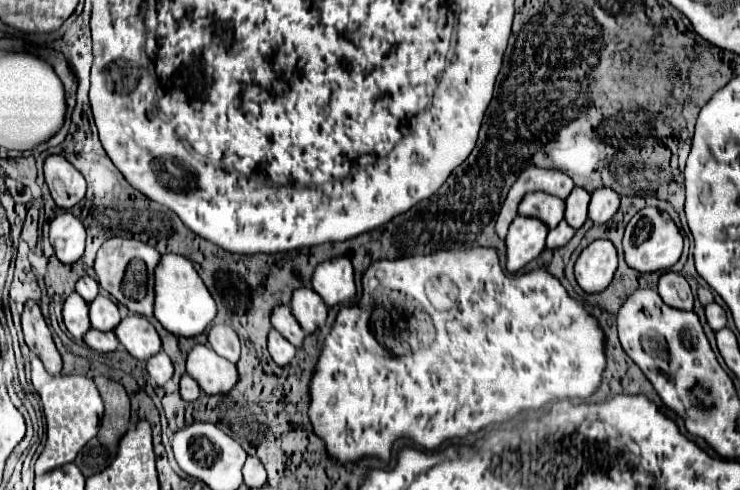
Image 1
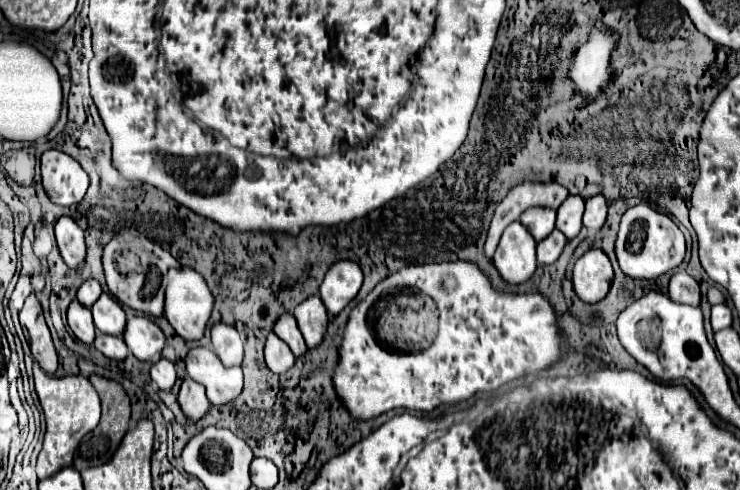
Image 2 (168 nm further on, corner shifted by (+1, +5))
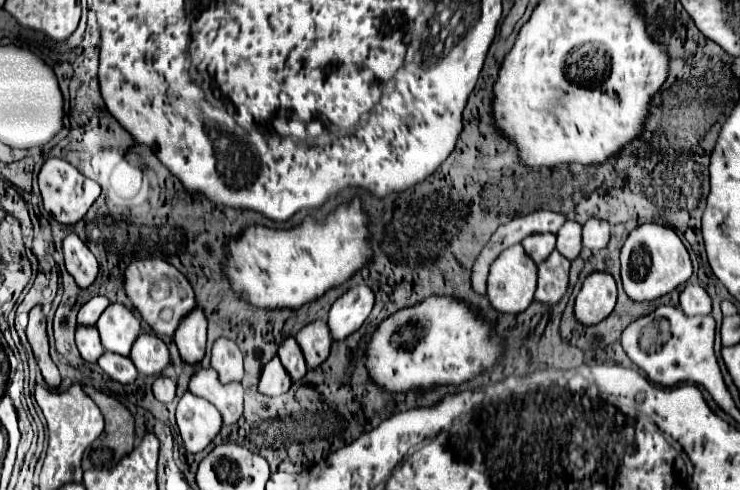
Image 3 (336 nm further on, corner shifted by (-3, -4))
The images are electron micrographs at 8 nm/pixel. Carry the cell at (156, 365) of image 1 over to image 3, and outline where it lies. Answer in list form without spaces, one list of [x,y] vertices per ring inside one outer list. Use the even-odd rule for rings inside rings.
[[[160,376],[160,378],[156,378],[156,382],[152,386],[152,392],[154,392],[156,400],[172,402],[174,396],[176,396],[176,382],[168,376]]]

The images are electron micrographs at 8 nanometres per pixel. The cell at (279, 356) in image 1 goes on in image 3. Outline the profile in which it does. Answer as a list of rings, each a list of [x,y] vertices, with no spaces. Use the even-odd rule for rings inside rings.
[[[274,356],[262,370],[262,376],[260,376],[260,386],[258,390],[266,396],[280,396],[284,392],[288,392],[292,386],[292,378],[290,374],[286,372],[286,368],[282,366],[280,358]]]

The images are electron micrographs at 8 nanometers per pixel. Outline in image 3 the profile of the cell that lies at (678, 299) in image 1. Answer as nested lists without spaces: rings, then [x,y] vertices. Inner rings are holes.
[[[688,284],[680,292],[680,308],[686,316],[698,316],[698,314],[710,314],[710,296],[706,290],[698,284]]]

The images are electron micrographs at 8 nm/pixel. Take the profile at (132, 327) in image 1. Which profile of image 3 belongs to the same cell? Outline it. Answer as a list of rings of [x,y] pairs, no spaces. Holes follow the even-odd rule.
[[[142,332],[132,346],[130,358],[140,374],[152,376],[152,374],[160,374],[168,366],[170,354],[168,354],[168,346],[158,336]]]

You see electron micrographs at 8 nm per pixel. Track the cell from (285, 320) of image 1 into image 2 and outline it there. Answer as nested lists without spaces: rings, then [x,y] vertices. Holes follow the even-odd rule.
[[[290,313],[282,315],[282,317],[276,321],[274,333],[290,347],[290,351],[294,353],[294,357],[300,357],[300,355],[306,353],[308,347],[306,347],[304,339],[302,339],[302,333],[300,333],[298,325],[296,325],[296,319],[294,319]]]

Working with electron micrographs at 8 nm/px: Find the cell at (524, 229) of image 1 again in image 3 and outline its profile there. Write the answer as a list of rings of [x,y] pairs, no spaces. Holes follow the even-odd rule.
[[[514,244],[510,248],[506,248],[492,264],[490,268],[490,276],[488,276],[488,290],[486,296],[490,298],[492,306],[500,312],[512,312],[518,314],[522,310],[526,310],[532,300],[534,300],[534,292],[536,292],[536,280],[538,280],[538,272],[536,272],[536,264],[532,262],[532,258],[526,254],[526,250],[522,248],[522,244]]]

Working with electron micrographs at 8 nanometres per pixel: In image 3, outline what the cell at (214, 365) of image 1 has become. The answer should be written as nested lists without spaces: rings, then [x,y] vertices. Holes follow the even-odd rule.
[[[212,366],[200,368],[190,380],[190,392],[212,402],[222,414],[224,424],[234,424],[242,416],[244,388],[240,382],[222,384]]]

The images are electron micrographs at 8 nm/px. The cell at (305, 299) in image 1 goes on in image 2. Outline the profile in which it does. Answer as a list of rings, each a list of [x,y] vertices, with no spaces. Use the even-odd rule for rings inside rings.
[[[318,295],[308,297],[294,309],[294,317],[304,335],[306,345],[310,349],[316,347],[322,341],[322,337],[326,333],[326,325],[328,325],[328,313],[326,313],[322,299]]]

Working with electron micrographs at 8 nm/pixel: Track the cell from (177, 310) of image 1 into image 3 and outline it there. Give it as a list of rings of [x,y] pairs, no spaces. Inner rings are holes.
[[[200,306],[190,310],[174,332],[174,342],[180,350],[180,356],[188,364],[196,364],[204,358],[206,352],[206,314]]]

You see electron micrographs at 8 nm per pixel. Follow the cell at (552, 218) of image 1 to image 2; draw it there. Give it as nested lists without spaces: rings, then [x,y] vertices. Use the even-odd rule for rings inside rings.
[[[528,209],[522,213],[520,223],[530,231],[530,235],[534,237],[534,241],[542,241],[546,239],[552,231],[554,231],[554,223],[556,223],[556,211],[554,209]]]

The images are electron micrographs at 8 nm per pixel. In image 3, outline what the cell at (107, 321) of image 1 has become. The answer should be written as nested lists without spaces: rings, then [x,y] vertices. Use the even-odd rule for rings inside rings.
[[[110,304],[96,322],[102,346],[110,352],[128,356],[134,340],[140,334],[140,320],[124,304]]]

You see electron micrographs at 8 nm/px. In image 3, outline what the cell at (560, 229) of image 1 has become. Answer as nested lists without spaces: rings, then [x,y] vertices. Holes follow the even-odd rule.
[[[554,250],[542,264],[538,264],[536,300],[542,304],[556,304],[568,288],[570,260]]]

